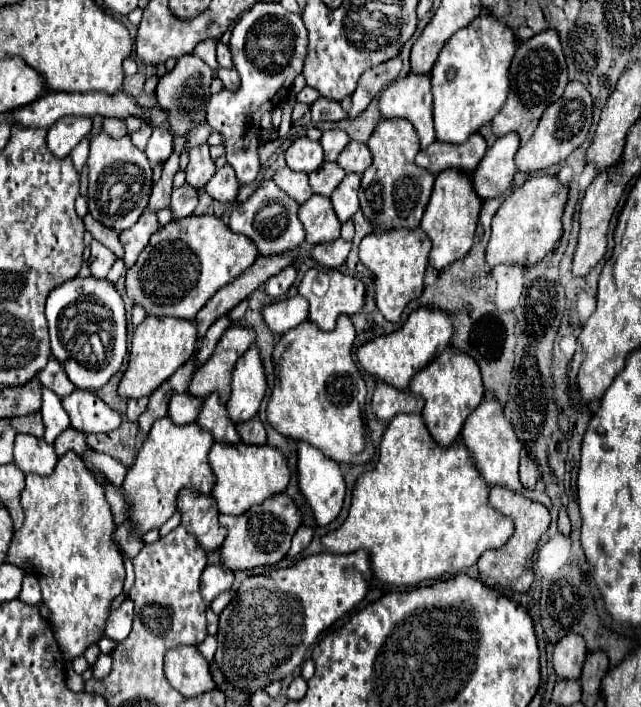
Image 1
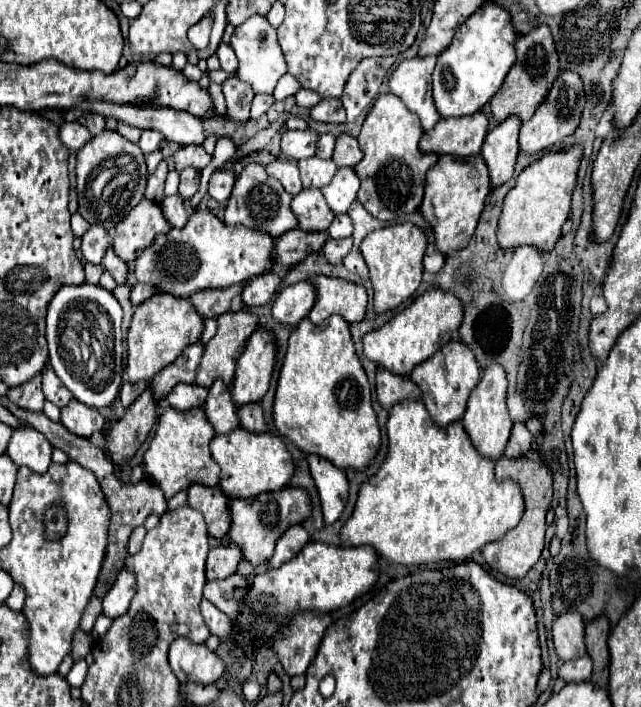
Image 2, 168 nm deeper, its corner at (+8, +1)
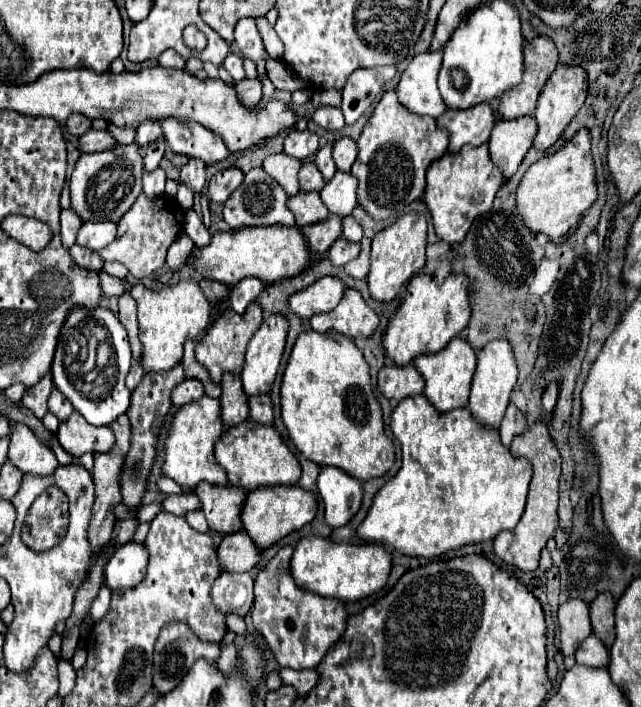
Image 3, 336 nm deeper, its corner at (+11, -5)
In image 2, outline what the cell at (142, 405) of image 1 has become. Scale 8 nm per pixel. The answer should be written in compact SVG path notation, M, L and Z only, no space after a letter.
M123 382L123 386L121 386L121 404L123 404L123 408L127 410L141 394L143 394L143 390L147 388L147 384L145 382L137 382L137 384L131 384L131 382Z

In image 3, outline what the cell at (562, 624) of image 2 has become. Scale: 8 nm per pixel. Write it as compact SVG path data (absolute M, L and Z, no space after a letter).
M566 600L560 604L560 650L564 656L574 654L576 648L592 634L588 606L590 604L584 604L584 600Z

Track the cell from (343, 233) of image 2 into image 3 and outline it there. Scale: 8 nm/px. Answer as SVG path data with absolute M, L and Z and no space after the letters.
M346 216L346 218L344 218L342 238L350 240L350 242L360 242L360 240L362 240L362 228L360 228L360 224L356 222L354 216Z

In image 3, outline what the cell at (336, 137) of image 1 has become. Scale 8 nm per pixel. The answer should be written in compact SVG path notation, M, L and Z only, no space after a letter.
M322 146L318 150L318 154L316 154L316 166L322 172L322 176L324 176L326 182L334 176L336 166L334 166L334 160L332 160L332 146Z

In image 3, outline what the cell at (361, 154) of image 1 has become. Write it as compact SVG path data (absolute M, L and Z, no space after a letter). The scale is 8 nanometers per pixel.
M348 136L336 140L334 146L332 146L332 156L334 156L334 162L336 162L336 168L338 170L348 172L352 168L354 160L356 160L356 154L358 154L358 146Z

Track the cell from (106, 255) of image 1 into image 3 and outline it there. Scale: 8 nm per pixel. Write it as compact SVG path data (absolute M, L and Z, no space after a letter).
M100 220L100 222L84 222L78 232L78 244L86 246L94 252L102 250L116 238L116 222Z

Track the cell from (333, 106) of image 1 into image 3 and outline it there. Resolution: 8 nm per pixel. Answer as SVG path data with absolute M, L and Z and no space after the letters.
M332 106L316 108L316 112L312 114L312 120L326 130L342 130L344 128L344 116L342 116L340 108L332 108Z

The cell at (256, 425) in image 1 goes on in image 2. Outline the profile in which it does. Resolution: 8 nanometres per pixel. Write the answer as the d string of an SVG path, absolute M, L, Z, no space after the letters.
M259 402L239 408L237 416L239 416L239 426L243 430L249 430L253 434L263 434L265 432L265 418L263 418L263 410L261 410Z

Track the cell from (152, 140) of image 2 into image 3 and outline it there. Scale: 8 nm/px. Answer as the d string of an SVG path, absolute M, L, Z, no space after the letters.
M148 120L148 124L140 124L140 128L136 128L136 142L140 146L148 146L150 142L160 138L162 138L160 120Z

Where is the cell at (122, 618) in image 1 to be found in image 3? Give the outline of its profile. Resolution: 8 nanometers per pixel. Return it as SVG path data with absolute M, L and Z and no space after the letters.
M128 542L108 558L108 564L104 566L106 586L112 590L134 588L144 580L146 566L148 548L144 548L144 542Z

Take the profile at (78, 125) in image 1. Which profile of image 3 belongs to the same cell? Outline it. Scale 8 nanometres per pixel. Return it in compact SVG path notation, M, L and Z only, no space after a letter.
M90 128L82 138L80 138L80 150L82 152L104 152L116 148L118 142L108 130L94 130Z

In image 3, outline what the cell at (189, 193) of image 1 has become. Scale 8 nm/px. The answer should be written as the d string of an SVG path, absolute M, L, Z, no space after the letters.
M190 158L180 170L180 182L186 184L194 194L198 194L206 184L206 164L204 164L204 160Z

